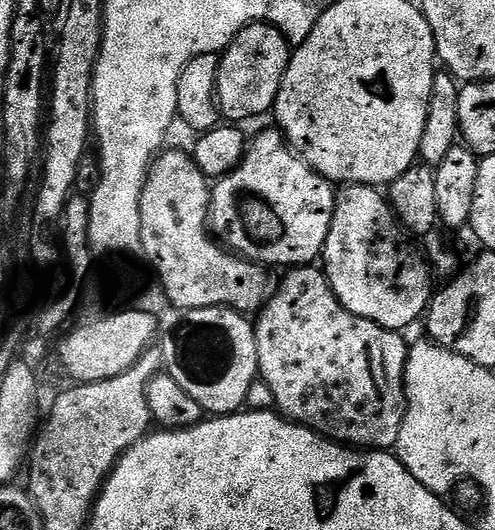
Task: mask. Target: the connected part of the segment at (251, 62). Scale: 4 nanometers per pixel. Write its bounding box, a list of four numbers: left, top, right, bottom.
[216,23,292,123]

